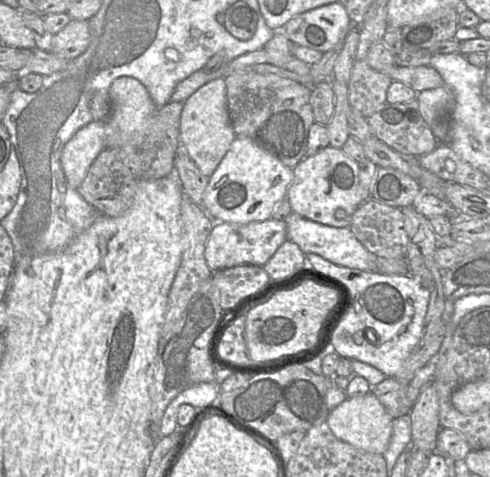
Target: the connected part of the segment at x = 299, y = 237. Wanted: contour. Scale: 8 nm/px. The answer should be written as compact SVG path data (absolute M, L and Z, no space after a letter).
M296 212L285 219L287 239L295 242L305 254L315 253L330 262L352 269L375 272L377 257L369 252L353 235L349 227L337 228L307 219Z

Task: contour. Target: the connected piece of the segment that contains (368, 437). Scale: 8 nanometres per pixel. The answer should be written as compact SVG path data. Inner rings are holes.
M369 391L364 395L347 397L329 412L326 422L339 440L362 451L383 455L392 435L393 419L376 396Z

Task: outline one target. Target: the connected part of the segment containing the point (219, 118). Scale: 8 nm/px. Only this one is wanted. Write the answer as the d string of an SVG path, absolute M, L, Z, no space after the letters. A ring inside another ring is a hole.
M223 77L206 83L184 102L180 124L180 141L204 175L210 177L214 173L235 136L229 117L227 88Z

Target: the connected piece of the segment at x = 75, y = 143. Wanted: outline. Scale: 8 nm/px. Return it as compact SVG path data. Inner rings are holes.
M92 121L79 129L64 145L60 162L68 184L77 189L90 166L105 148L105 122Z

